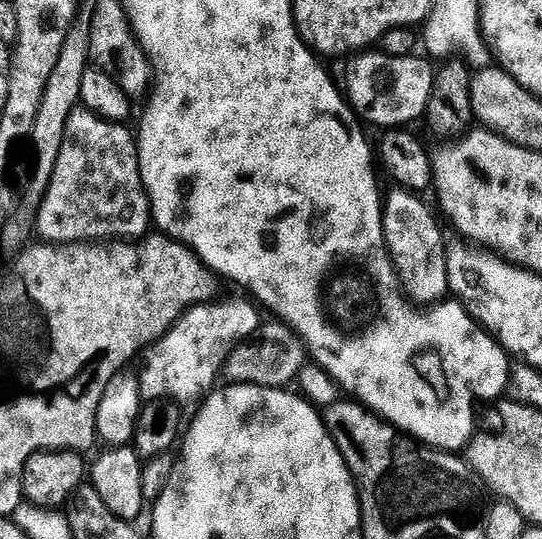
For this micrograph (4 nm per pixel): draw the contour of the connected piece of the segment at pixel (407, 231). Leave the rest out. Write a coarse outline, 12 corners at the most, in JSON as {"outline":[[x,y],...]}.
{"outline":[[387,192],[382,230],[407,297],[450,293],[439,218],[423,198]]}

